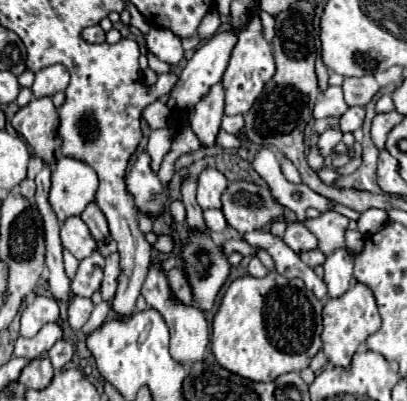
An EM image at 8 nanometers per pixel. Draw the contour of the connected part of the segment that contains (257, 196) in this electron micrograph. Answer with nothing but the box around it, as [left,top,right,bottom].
[223,182,283,234]

